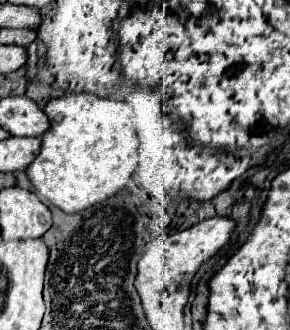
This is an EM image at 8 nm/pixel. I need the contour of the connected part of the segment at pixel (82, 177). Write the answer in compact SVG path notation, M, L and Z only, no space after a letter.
M71 94L51 100L45 106L51 130L43 134L41 154L25 170L33 192L59 206L63 212L77 212L121 192L137 168L137 126L131 104L99 98L95 94Z

